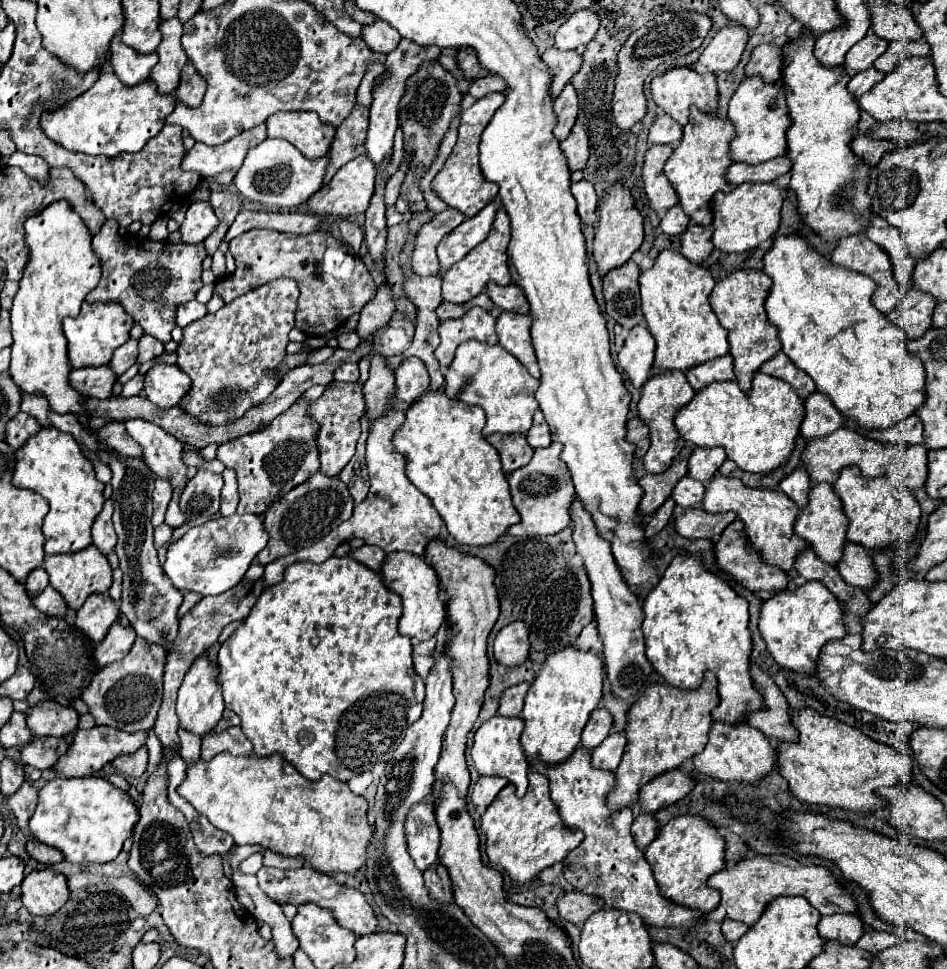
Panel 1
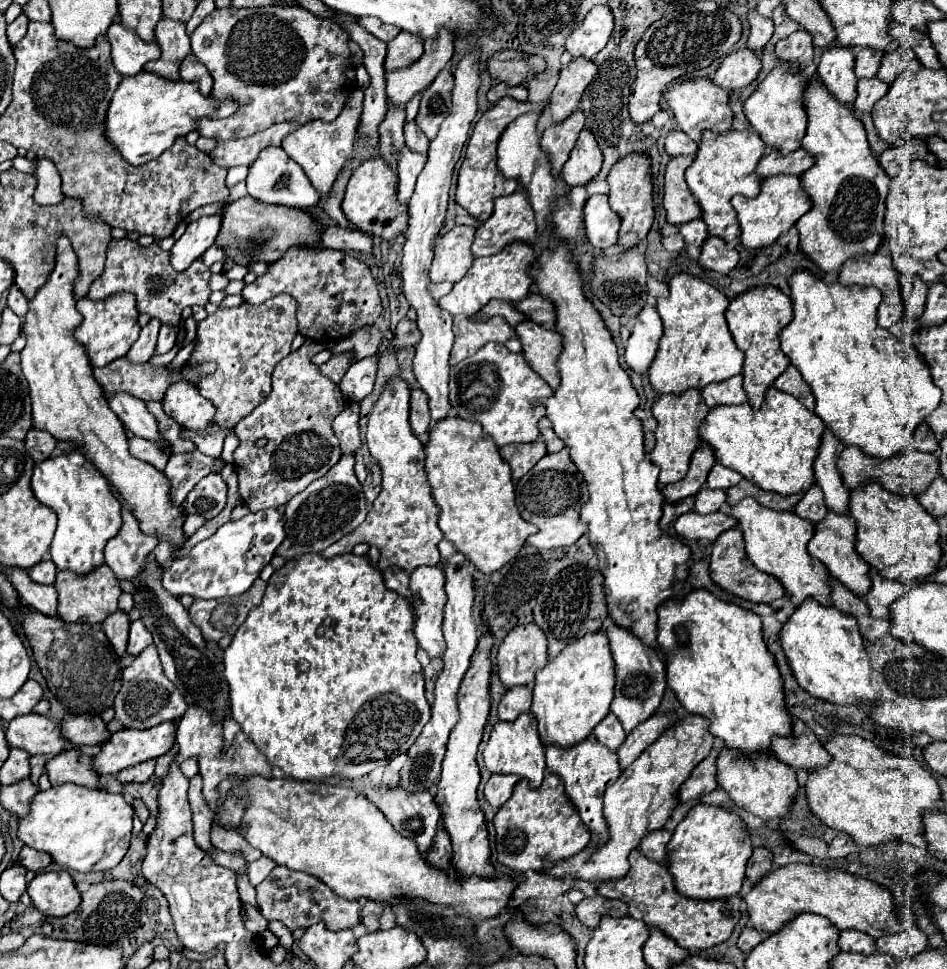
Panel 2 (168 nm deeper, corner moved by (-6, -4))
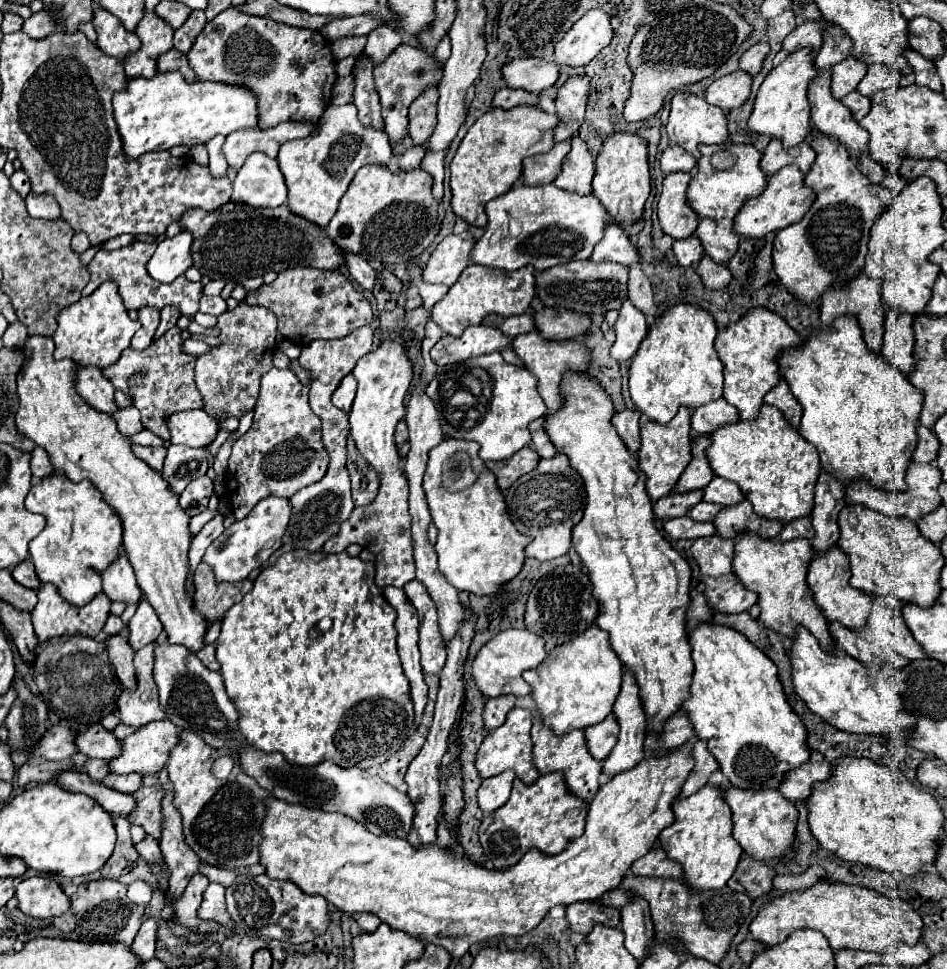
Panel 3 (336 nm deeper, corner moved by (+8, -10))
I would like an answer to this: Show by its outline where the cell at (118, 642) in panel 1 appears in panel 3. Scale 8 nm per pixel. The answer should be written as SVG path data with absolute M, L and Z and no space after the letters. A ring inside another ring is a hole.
M146 599L140 601L138 611L134 613L134 617L128 623L128 631L130 631L128 643L134 651L152 643L152 639L158 639L158 635L162 633L162 623Z

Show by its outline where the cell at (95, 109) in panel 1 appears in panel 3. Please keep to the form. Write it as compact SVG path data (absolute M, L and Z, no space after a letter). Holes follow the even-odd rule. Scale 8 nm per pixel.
M160 73L152 79L128 79L126 87L114 93L112 105L124 157L128 161L138 159L144 153L164 151L176 145L194 147L198 143L206 143L218 133L228 135L238 129L256 127L258 121L254 93L226 83L186 83L178 73Z

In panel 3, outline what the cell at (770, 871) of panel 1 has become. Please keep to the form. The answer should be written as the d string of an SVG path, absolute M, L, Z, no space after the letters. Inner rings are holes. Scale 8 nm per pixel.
M818 881L804 891L790 891L764 903L750 923L750 935L764 943L776 945L796 929L812 927L824 933L830 947L836 949L860 949L860 951L886 951L890 945L904 941L908 945L918 943L922 931L920 915L902 899L880 895L860 885L846 885L834 881Z

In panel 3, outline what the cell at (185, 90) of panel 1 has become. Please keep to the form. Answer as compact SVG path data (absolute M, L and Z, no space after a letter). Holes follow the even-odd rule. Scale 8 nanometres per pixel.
M172 49L172 51L168 51L168 53L164 53L164 55L158 57L158 71L160 71L160 73L178 71L178 73L184 75L184 79L186 79L188 83L194 83L194 81L196 81L194 71L192 71L190 65L186 63L186 55L180 53L180 51L176 51L176 49Z

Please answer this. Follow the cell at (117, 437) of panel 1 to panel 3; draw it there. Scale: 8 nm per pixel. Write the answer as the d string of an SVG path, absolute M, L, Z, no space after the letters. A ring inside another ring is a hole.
M132 445L132 451L138 459L142 459L144 463L148 463L154 471L162 469L164 463L164 455L166 455L166 447L142 447L142 445Z

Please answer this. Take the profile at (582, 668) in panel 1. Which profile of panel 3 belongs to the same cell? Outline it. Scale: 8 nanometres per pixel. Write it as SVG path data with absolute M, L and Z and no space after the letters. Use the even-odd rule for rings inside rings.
M592 625L570 643L558 645L536 669L526 671L522 677L532 687L530 695L542 723L550 727L554 735L566 735L574 729L596 725L612 713L612 703L620 687L622 663L608 645L606 631Z

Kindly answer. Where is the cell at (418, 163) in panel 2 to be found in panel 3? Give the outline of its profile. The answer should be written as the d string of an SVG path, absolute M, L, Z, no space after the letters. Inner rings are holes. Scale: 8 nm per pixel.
M346 103L330 105L314 127L314 133L304 139L284 143L276 159L288 185L290 211L318 223L320 227L326 227L326 223L338 209L340 195L348 189L348 183L360 167L378 163L392 173L412 171L420 167L424 155L424 147L410 147L406 153L394 153L388 143L388 135L384 131L362 127L354 103Z

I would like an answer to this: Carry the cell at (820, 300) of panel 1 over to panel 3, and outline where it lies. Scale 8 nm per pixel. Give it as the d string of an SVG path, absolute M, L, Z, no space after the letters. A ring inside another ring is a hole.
M840 315L834 325L822 325L808 333L798 347L782 353L778 365L804 411L798 431L816 447L824 467L814 487L812 509L812 525L816 529L812 547L824 551L840 537L838 513L846 505L840 481L870 479L874 487L886 491L906 489L904 475L916 447L916 423L924 393L892 367L882 353L866 347L856 315Z

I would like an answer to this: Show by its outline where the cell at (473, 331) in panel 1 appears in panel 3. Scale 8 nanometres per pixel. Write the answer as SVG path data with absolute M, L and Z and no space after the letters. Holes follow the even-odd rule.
M472 325L460 337L442 335L442 339L432 347L430 357L436 365L448 365L466 361L470 357L502 351L510 347L510 341L512 339L502 335L502 331L498 331L496 327Z

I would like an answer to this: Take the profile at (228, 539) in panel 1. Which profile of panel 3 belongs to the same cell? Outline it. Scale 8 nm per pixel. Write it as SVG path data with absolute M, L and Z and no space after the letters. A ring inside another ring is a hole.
M266 497L242 521L236 521L228 529L224 529L224 533L218 539L214 539L214 543L206 549L202 561L212 567L214 577L220 583L244 581L280 547L280 539L286 531L288 519L290 519L288 501L280 497Z

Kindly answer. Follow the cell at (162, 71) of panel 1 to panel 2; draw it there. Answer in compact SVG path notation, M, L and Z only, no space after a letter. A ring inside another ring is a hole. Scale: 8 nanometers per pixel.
M164 17L156 25L154 33L156 33L156 41L162 49L162 55L160 55L160 59L144 65L144 71L152 71L152 73L158 73L162 77L176 81L180 63L190 53L190 37L186 33L186 23Z

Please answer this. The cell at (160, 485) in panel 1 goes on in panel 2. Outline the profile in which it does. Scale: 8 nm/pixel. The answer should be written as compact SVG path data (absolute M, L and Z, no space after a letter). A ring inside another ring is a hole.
M198 449L190 453L172 453L164 475L172 483L172 501L174 505L182 505L192 487L210 473L214 465L214 457L200 453Z

